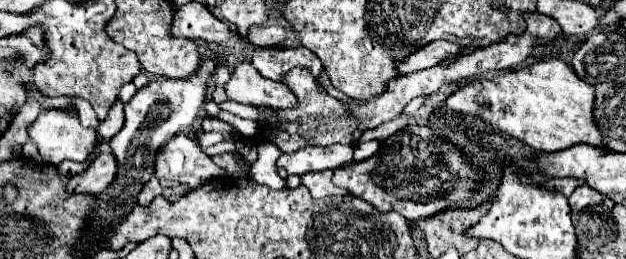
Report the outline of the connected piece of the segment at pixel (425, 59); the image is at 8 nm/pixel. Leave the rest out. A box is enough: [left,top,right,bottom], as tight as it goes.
[399,41,463,73]

